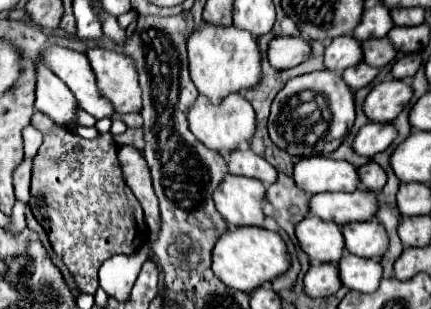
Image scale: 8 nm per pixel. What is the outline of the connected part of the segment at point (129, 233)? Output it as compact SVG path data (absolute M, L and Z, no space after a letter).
M36 112L32 124L44 134L44 142L34 158L30 202L36 220L48 232L54 252L72 272L80 292L98 290L98 270L104 260L116 254L132 254L148 242L148 226L140 202L126 186L110 134L84 140L82 136L52 124L48 116Z

